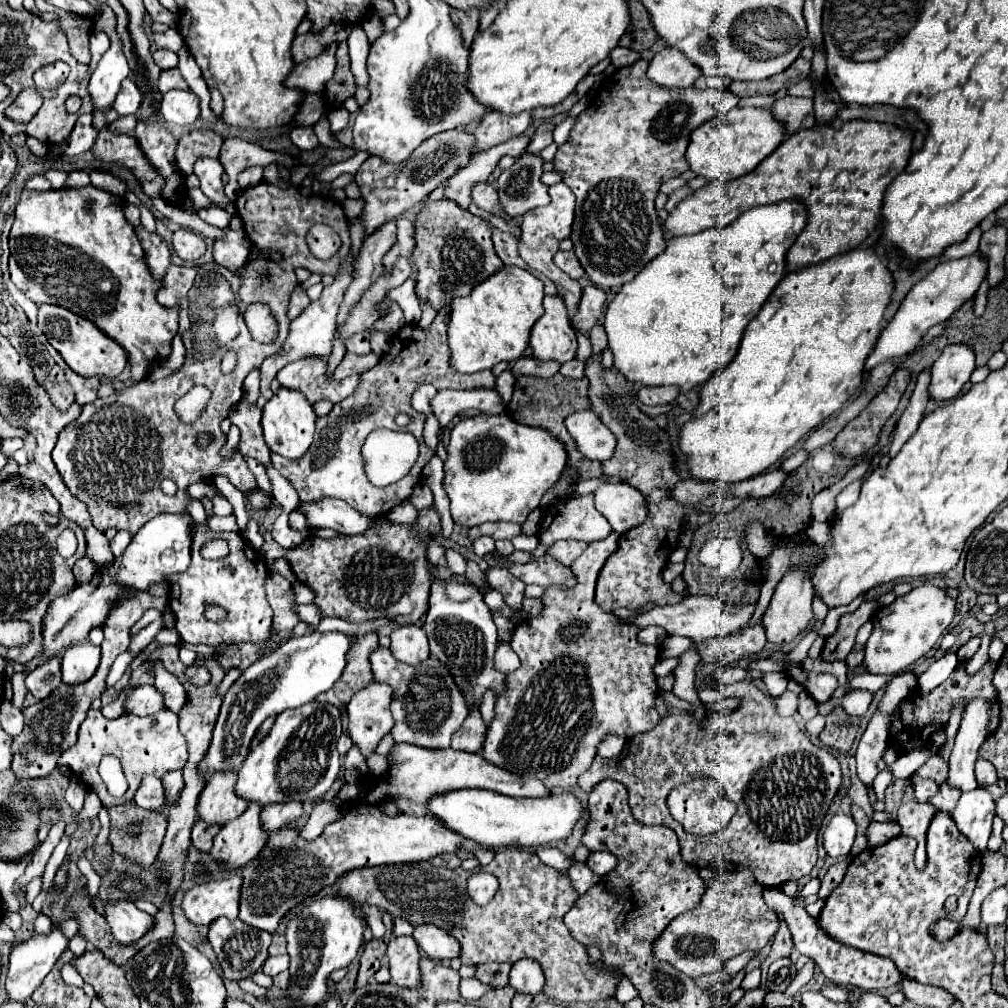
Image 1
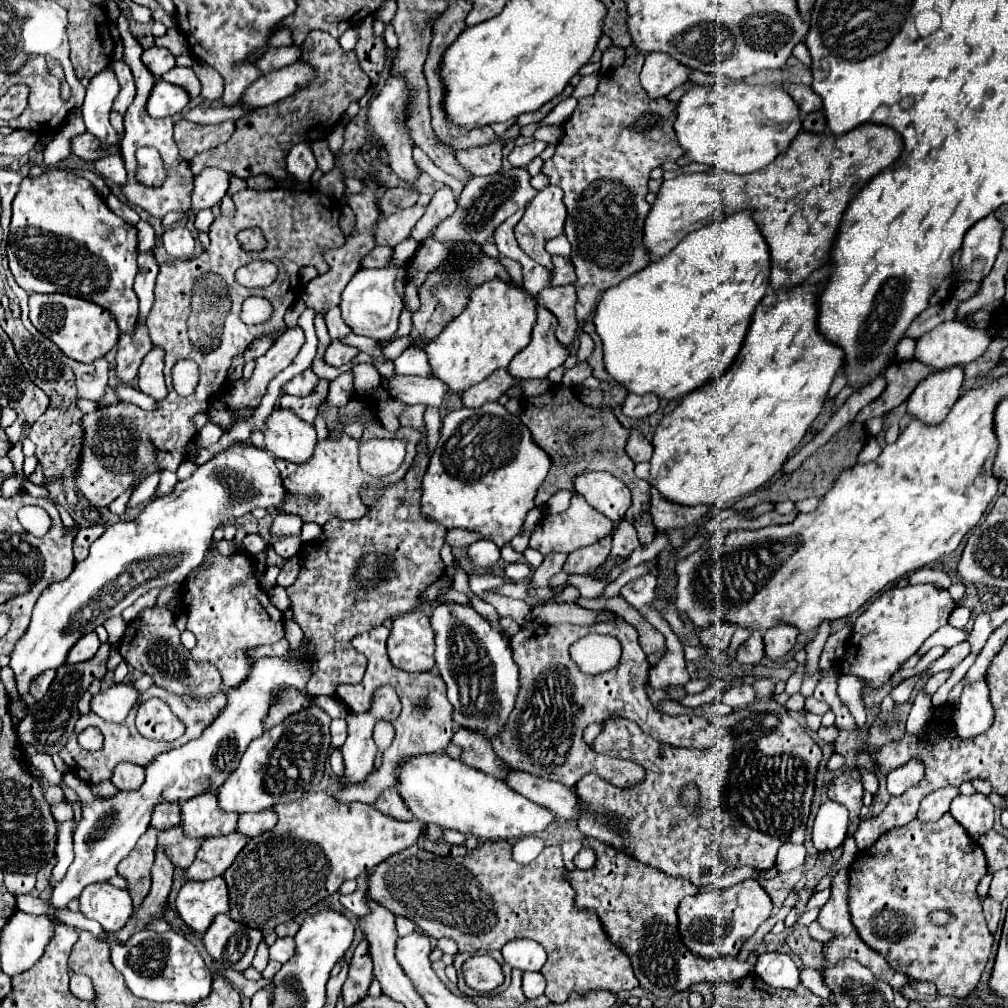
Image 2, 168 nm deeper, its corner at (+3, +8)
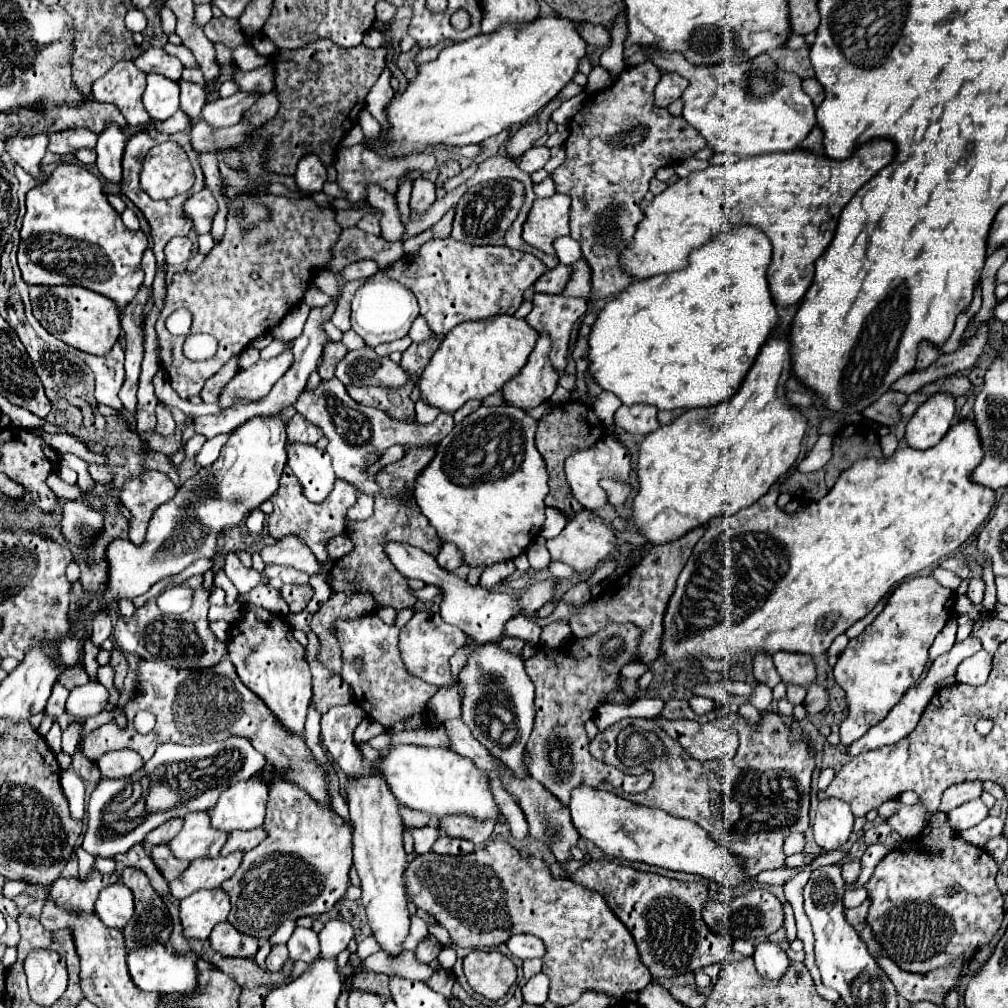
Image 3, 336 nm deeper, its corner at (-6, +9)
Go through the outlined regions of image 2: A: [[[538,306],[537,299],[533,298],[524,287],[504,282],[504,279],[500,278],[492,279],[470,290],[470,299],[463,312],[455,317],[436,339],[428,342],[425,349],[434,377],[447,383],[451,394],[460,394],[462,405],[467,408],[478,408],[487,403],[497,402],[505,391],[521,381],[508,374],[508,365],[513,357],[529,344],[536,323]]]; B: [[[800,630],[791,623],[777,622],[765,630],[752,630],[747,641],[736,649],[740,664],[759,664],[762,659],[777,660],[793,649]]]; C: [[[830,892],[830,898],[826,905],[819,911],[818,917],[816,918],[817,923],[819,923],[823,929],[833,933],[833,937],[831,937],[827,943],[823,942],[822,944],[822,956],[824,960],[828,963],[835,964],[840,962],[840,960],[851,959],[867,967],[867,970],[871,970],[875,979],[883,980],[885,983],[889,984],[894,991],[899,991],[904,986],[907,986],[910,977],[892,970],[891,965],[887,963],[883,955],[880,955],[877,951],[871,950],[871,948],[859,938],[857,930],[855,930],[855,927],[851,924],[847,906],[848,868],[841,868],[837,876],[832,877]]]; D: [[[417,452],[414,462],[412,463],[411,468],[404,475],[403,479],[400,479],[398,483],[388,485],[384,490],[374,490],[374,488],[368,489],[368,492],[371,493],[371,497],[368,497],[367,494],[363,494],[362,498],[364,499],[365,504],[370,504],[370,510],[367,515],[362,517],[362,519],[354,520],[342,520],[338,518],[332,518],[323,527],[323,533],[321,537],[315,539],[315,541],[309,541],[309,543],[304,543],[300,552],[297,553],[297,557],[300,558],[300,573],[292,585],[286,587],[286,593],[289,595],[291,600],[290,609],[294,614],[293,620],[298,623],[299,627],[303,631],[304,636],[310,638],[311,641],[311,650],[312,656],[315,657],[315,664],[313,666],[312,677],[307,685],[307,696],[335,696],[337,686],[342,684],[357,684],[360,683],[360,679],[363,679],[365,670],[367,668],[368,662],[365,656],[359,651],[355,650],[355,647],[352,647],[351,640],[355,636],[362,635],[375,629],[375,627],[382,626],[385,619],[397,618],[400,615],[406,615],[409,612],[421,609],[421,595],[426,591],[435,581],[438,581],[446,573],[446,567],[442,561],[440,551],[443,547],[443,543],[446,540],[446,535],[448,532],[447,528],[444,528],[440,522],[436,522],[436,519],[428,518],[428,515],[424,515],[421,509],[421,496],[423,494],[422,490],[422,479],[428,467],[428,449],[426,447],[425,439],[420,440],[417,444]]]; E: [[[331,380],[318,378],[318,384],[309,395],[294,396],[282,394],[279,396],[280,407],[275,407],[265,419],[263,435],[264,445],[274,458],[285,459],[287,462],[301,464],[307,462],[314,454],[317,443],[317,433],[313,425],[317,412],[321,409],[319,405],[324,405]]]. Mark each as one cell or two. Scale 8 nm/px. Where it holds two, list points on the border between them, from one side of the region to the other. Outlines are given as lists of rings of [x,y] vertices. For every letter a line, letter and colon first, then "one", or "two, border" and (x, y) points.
A: two, border (507, 368), (500, 367), (493, 370), (482, 380), (469, 386), (461, 395)
B: two, border (762, 630), (761, 635), (765, 658)
C: one
D: one
E: two, border (281, 406), (293, 410), (300, 417), (312, 423)

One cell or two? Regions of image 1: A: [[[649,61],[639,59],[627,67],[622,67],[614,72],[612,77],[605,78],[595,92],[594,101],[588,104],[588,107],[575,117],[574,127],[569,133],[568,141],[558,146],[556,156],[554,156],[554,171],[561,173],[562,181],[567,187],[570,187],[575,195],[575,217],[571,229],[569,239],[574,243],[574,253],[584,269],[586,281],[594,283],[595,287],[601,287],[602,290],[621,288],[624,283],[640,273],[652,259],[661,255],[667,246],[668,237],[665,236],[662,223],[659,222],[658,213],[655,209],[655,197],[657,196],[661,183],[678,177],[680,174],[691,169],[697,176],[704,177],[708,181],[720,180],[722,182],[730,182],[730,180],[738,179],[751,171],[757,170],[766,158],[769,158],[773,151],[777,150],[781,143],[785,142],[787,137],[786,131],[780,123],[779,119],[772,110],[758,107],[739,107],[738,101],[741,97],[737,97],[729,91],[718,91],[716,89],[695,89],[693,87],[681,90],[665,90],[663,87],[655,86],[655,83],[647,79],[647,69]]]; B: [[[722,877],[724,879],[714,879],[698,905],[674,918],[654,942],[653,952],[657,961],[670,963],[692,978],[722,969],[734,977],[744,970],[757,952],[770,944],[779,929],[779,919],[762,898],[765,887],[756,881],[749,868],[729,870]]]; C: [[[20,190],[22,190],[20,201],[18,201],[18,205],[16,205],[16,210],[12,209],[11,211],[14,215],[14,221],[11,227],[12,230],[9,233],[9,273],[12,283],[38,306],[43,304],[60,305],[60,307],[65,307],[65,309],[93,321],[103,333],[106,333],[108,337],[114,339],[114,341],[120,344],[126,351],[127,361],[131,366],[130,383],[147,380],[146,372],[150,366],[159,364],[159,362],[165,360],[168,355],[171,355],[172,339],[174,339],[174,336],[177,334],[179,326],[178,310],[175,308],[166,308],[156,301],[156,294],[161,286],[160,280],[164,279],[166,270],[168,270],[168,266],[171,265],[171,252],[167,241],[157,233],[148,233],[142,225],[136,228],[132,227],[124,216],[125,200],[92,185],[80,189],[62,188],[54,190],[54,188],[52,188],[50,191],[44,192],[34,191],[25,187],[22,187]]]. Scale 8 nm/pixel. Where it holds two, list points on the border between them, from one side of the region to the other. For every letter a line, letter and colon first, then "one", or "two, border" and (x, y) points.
A: two, border (737, 106), (708, 118), (689, 134), (684, 158), (690, 168)
B: two, border (757, 951), (752, 949), (743, 950), (730, 958), (722, 966), (723, 968)
C: two, border (135, 228), (135, 235), (144, 253), (149, 273), (156, 281), (159, 281)

